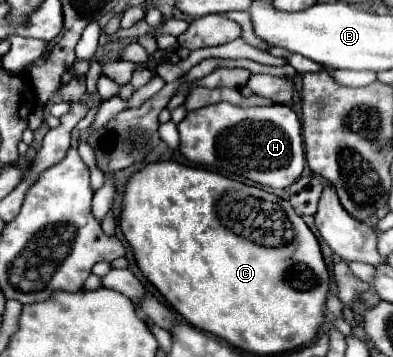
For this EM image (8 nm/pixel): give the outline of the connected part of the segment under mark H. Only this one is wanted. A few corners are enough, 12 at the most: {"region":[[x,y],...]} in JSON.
{"region":[[215,103],[177,129],[189,161],[285,189],[305,167],[289,105]]}

